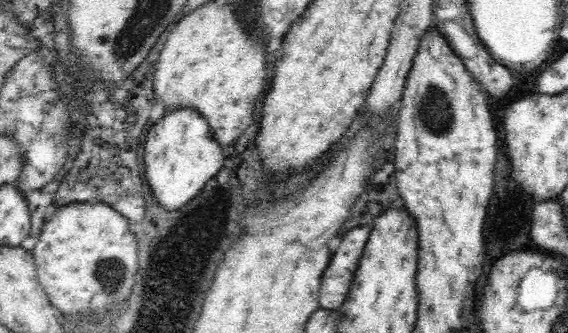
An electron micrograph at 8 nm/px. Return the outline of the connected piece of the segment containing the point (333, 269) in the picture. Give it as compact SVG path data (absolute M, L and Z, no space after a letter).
M361 225L351 229L343 237L341 247L331 257L331 263L323 273L321 291L319 291L319 301L323 309L339 309L345 303L369 231L371 225Z

